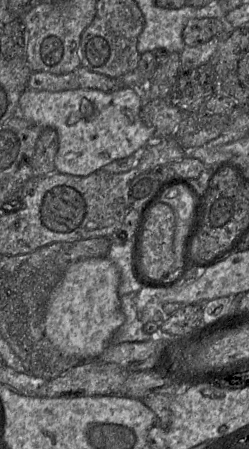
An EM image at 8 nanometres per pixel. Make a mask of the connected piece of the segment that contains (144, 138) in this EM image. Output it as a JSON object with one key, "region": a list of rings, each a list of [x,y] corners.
{"region":[[[120,87],[110,92],[97,89],[45,91],[26,88],[20,96],[16,115],[44,128],[56,130],[59,148],[55,169],[63,174],[88,176],[105,165],[140,151],[154,140],[154,129],[140,118],[141,91]]]}

